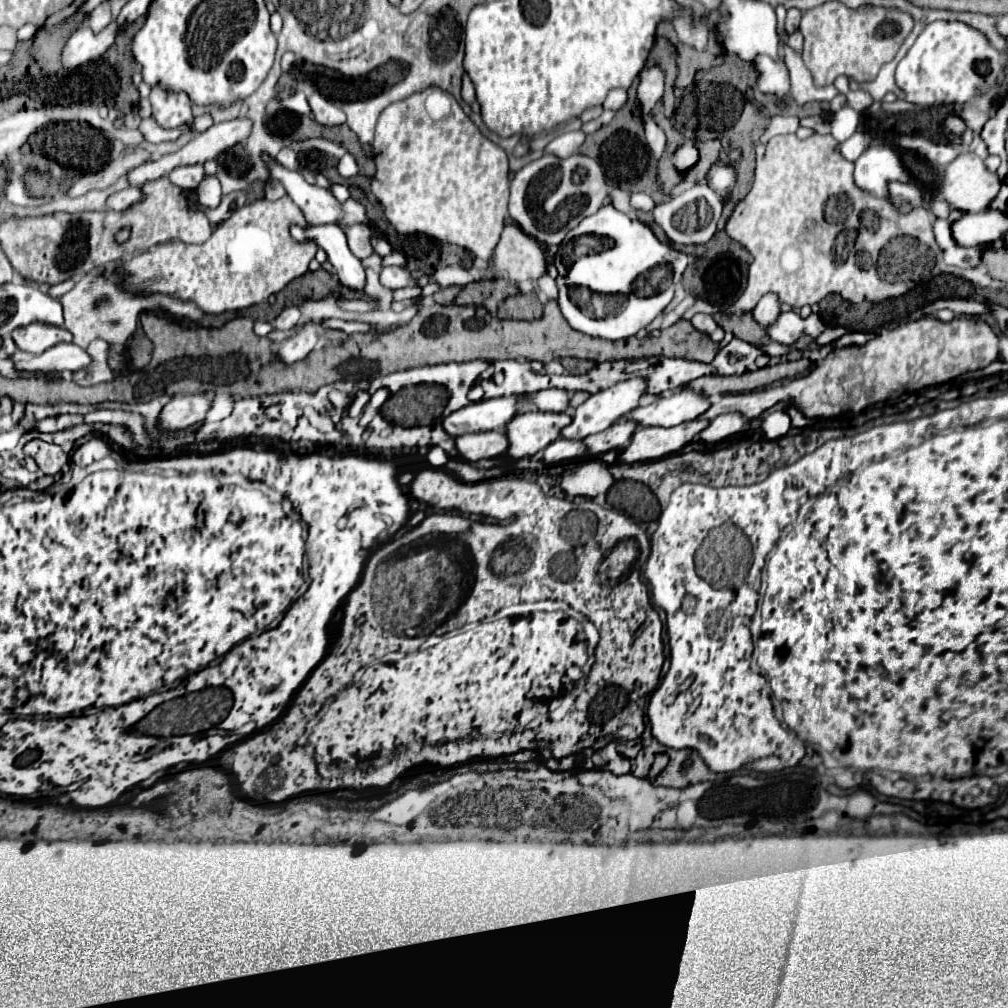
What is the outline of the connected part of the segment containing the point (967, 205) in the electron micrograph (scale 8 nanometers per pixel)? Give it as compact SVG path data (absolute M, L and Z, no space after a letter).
M971 152L959 154L941 174L941 194L951 208L981 212L997 196L1001 180Z

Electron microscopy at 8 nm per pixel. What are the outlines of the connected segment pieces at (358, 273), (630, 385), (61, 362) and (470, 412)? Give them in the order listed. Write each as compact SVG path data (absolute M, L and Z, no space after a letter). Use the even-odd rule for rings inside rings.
M337 224L309 226L309 228L291 228L293 238L297 240L315 240L329 256L329 262L335 268L335 276L349 290L363 290L367 284L365 268L357 256L347 246L345 232Z
M629 378L629 380L623 380L623 382L617 382L615 386L607 388L607 390L601 390L593 396L589 396L587 402L583 402L577 410L575 410L575 416L573 416L573 422L561 430L561 436L563 438L569 438L569 440L583 440L591 434L597 434L597 432L603 432L607 430L609 426L613 426L619 418L623 418L625 414L629 414L633 408L639 406L639 398L645 394L647 390L647 382L645 378Z
M57 344L43 354L29 354L29 352L15 352L13 360L17 364L17 370L27 372L63 372L63 370L83 370L93 360L91 356L79 348L77 344Z
M507 396L473 402L443 420L443 428L449 436L461 436L467 432L503 430L515 414L521 412L525 396Z

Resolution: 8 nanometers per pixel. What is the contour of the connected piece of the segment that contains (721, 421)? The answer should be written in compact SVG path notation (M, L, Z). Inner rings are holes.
M729 412L729 414L721 414L717 416L715 420L711 420L709 428L705 428L701 432L701 438L705 442L719 442L719 440L725 440L733 434L739 432L739 426L743 422L743 416L739 412Z

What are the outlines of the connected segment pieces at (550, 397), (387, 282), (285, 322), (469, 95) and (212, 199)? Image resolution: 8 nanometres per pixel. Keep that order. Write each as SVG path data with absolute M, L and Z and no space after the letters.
M549 388L549 390L541 390L537 394L531 394L527 402L535 404L543 412L567 412L569 410L569 392Z
M387 266L379 274L379 282L389 290L397 290L397 288L405 288L413 284L413 274L409 274L407 270L399 266Z
M289 306L289 308L283 308L283 312L275 318L273 326L275 326L277 330L291 330L299 320L301 320L301 312L299 312L299 308Z
M463 74L463 86L461 86L461 98L467 102L467 104L471 104L471 102L475 102L475 88L473 88L473 82L469 80L469 76L467 74Z
M205 178L199 186L197 186L197 200L201 206L205 208L217 208L221 204L221 186L217 178Z

